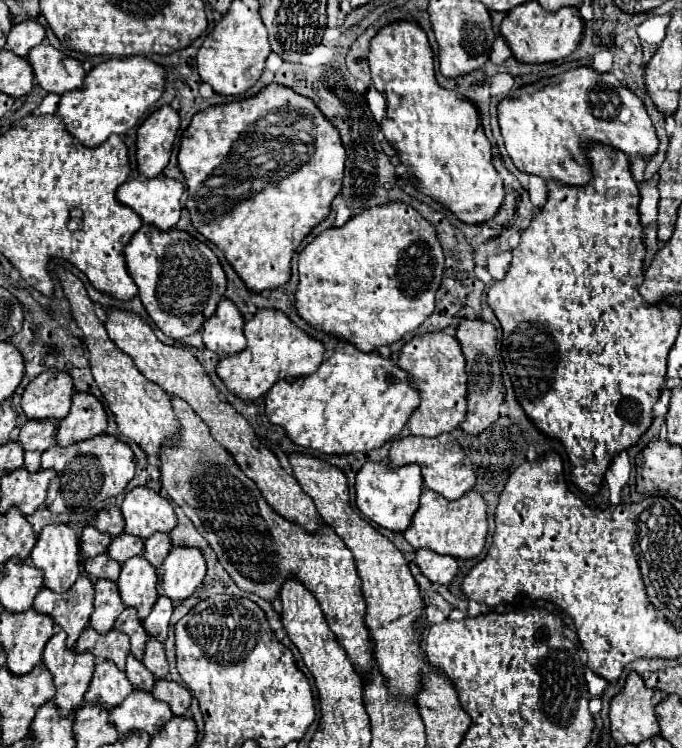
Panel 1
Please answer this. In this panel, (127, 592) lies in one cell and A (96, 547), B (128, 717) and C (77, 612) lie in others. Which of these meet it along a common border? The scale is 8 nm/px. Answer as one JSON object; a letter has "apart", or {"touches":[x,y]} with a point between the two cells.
{"A":"apart","B":"apart","C":"apart"}

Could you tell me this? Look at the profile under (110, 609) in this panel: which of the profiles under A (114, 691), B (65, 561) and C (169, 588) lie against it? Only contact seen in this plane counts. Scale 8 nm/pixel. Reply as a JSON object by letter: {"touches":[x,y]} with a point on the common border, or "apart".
{"A":"apart","B":"apart","C":"apart"}

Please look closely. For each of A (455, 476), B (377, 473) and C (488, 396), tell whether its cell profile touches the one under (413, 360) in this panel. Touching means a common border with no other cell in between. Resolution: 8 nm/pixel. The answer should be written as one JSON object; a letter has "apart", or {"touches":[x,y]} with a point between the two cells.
{"A":{"touches":[430,436]},"B":"apart","C":{"touches":[466,376]}}

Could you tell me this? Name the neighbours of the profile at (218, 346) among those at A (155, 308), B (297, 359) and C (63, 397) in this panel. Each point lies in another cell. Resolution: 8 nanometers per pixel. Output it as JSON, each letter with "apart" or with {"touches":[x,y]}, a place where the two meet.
{"A":{"touches":[213,313]},"B":{"touches":[246,343]},"C":"apart"}

